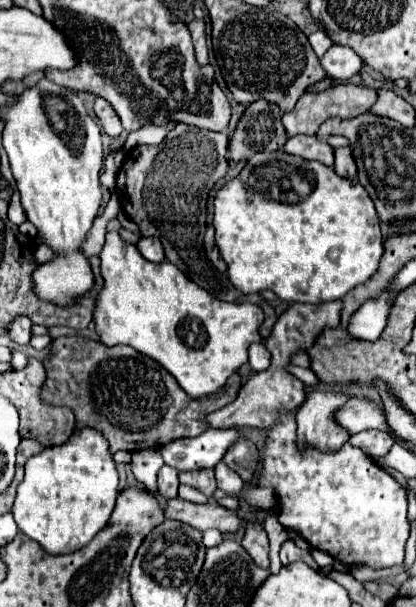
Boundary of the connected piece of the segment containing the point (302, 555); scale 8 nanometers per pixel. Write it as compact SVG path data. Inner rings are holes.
M286 541L286 543L282 545L282 549L280 549L280 561L282 561L282 565L294 563L294 561L304 561L304 563L310 565L312 569L318 569L318 565L316 565L316 561L312 559L312 555L310 555L308 551L300 549L294 541Z

